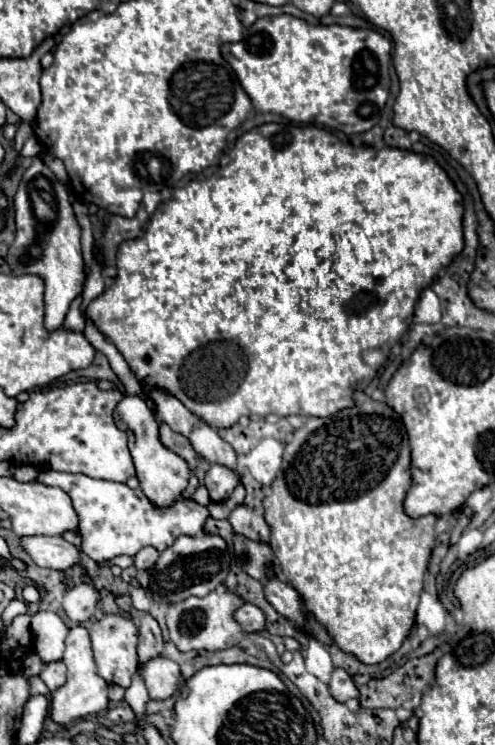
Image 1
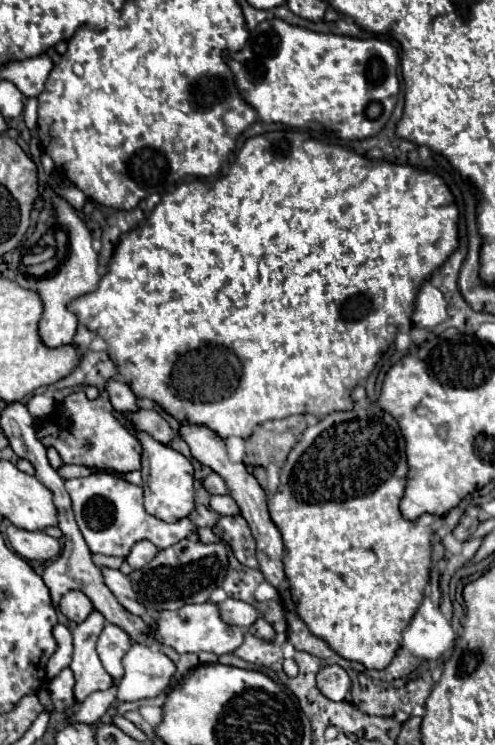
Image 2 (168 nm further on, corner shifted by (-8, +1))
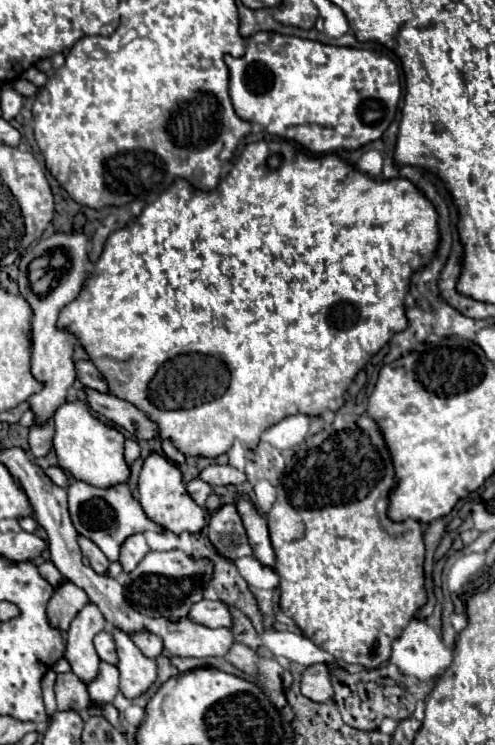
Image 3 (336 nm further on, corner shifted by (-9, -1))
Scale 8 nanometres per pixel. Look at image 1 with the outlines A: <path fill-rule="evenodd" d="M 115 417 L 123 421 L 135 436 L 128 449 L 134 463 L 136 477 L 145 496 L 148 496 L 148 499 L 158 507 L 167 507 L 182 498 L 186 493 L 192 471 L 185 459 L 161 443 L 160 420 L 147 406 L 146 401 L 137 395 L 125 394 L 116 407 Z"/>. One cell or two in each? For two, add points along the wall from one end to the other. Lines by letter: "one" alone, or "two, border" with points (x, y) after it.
A: one

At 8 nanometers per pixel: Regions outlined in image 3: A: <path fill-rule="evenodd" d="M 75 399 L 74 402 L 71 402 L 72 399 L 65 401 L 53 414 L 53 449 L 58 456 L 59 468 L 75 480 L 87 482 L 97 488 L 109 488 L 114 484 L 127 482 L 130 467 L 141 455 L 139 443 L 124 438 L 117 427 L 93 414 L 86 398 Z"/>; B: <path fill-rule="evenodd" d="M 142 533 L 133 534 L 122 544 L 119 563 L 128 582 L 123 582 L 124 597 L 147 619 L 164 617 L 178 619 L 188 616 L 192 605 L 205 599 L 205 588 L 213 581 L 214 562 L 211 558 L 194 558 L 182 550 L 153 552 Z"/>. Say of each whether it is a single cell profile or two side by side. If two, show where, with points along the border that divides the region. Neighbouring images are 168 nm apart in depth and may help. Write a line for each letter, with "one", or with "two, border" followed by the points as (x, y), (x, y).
A: two, border (125, 438), (123, 457), (129, 467)
B: two, border (150, 551), (138, 563), (125, 575)

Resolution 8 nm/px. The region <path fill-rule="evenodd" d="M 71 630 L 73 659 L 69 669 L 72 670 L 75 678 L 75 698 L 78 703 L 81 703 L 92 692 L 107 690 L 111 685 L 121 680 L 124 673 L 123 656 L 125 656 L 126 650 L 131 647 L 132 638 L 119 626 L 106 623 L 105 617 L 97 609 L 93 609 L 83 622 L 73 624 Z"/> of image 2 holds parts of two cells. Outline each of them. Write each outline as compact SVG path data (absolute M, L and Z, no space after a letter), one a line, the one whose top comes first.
M93 609L83 622L73 624L71 628L73 659L69 669L74 674L74 694L78 703L83 702L92 692L107 690L114 684L96 652L97 639L105 623L103 614Z
M105 623L105 627L98 636L97 655L101 659L103 668L113 678L114 683L121 680L124 673L123 656L125 656L126 650L129 650L131 644L132 638L119 626L110 623Z

